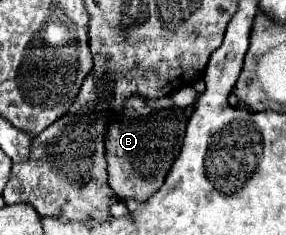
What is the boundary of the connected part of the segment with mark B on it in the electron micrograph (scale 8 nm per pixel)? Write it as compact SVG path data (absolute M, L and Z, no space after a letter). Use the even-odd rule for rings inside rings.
M130 97L124 111L108 127L108 183L114 193L126 201L148 201L164 183L176 161L182 139L186 133L186 115L174 105L170 97L156 101L142 101L142 97Z

